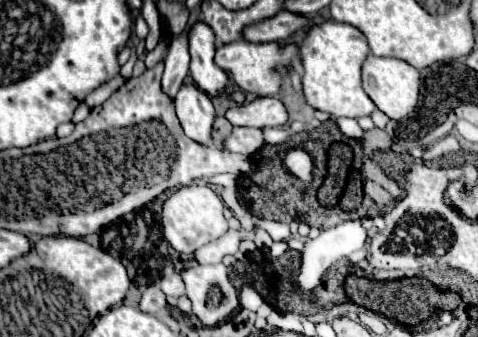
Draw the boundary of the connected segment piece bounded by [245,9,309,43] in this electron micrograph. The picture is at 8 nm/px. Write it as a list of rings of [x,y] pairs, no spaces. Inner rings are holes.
[[[283,9],[275,17],[269,17],[261,23],[245,27],[245,39],[253,41],[253,43],[283,41],[289,35],[293,35],[297,29],[305,27],[307,23],[309,23],[309,19],[301,17],[301,13],[289,13],[287,9]]]

